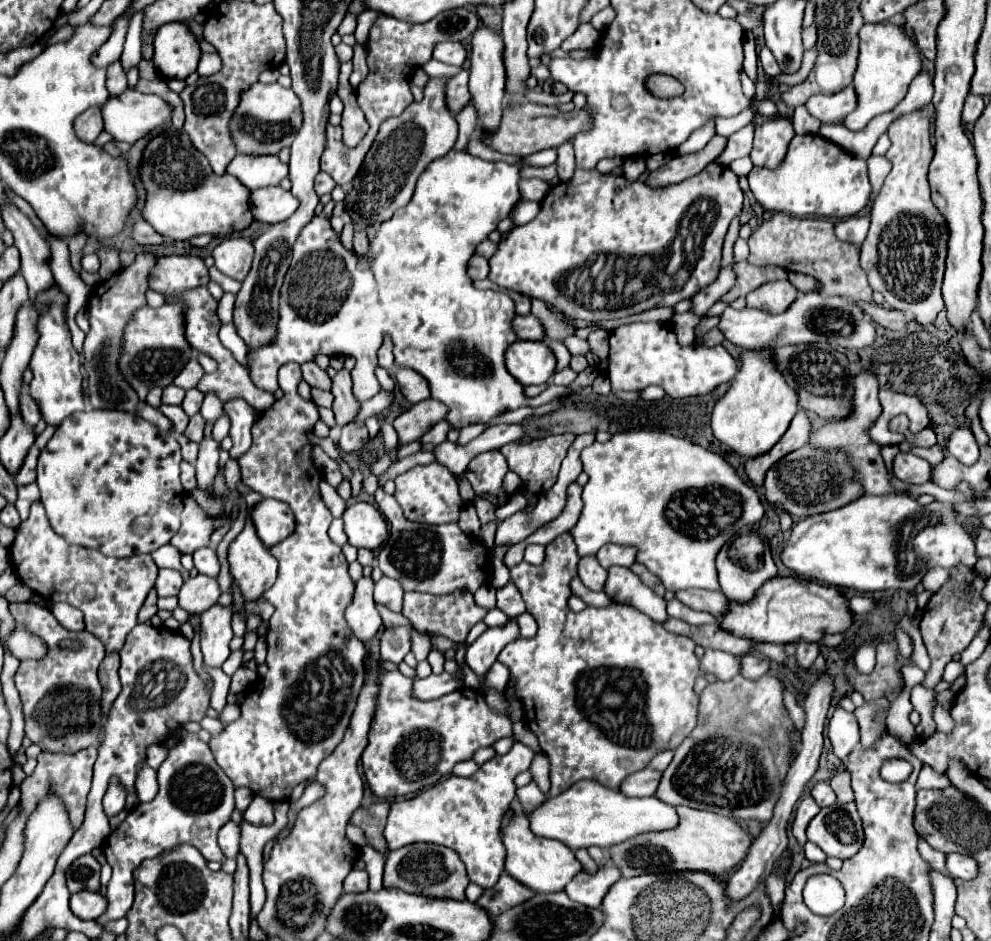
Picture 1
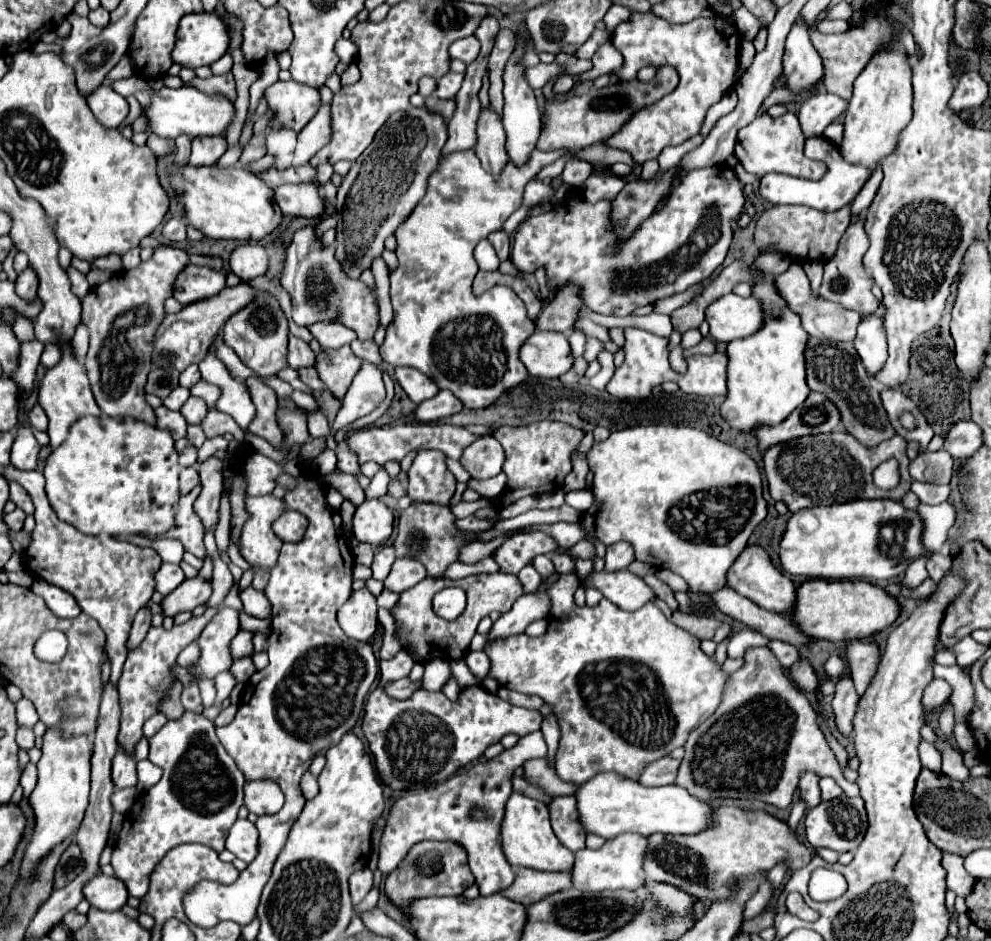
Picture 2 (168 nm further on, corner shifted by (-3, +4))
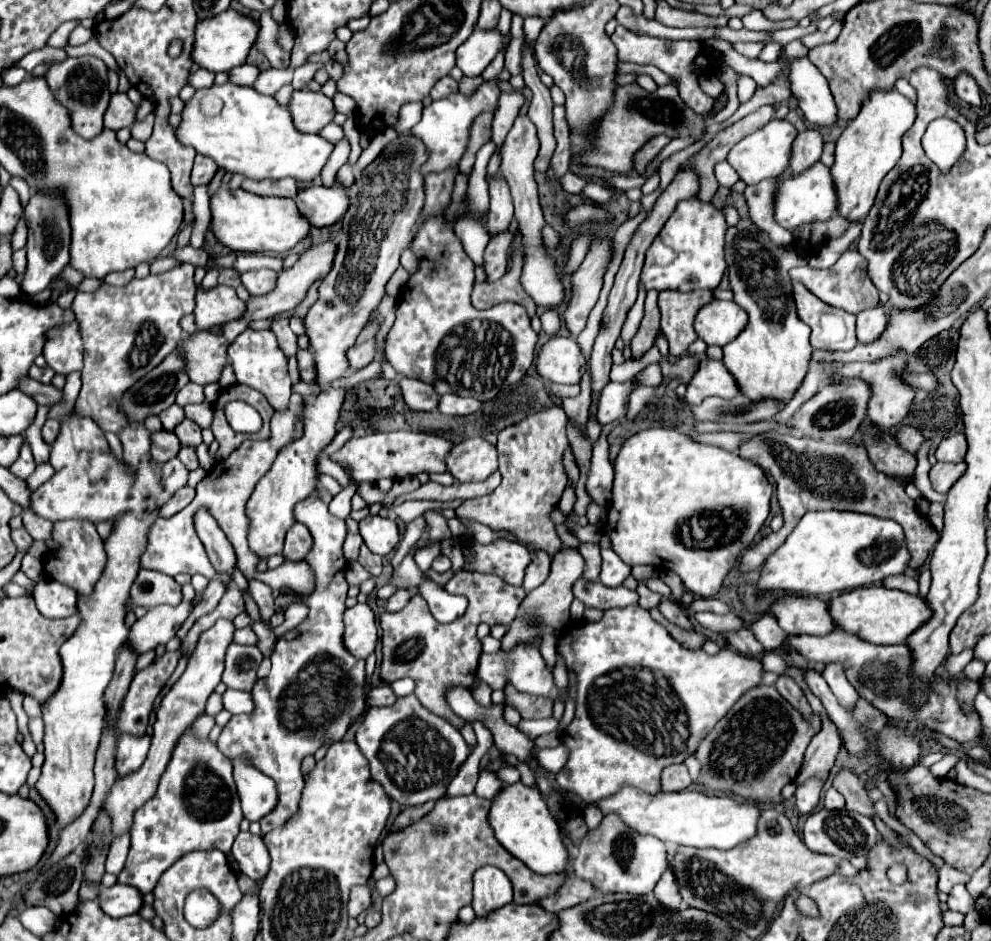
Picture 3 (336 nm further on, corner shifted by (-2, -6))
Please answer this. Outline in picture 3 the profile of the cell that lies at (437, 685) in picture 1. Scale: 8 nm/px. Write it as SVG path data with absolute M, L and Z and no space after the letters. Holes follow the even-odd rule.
M379 686L379 688L369 688L367 690L367 704L369 706L391 706L397 702L397 694L391 690L391 686Z

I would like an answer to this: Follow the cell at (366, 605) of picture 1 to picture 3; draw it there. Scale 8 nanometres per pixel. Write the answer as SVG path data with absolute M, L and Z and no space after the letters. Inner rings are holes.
M355 604L353 608L345 610L343 616L345 624L345 648L355 658L367 658L377 644L377 622L375 614L369 604Z

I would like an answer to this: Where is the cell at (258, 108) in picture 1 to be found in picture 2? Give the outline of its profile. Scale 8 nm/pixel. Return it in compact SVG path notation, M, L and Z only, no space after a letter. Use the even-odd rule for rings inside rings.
M294 80L290 82L276 82L270 88L266 88L266 100L272 110L276 110L276 118L272 120L274 124L282 124L286 128L294 128L300 132L310 118L320 108L320 92L312 86L298 84Z

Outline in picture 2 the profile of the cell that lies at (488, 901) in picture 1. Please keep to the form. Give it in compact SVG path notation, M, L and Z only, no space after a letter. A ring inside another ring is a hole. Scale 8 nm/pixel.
M518 868L514 884L502 894L510 900L518 900L524 906L530 906L570 886L572 872L538 872L532 868Z

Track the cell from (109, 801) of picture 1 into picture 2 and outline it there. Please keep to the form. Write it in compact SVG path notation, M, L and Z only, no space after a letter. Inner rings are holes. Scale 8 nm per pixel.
M118 748L114 762L112 762L112 780L114 780L116 788L136 786L136 782L138 782L138 778L136 778L136 758L122 748Z

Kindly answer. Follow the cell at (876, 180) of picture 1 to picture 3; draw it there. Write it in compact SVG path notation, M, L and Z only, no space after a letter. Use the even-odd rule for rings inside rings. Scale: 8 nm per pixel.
M849 248L841 254L841 258L827 270L813 270L809 266L797 266L789 270L789 276L801 284L805 284L815 296L819 296L825 304L841 308L851 314L859 314L861 310L869 310L879 304L879 292L873 286L867 274L867 262L855 248Z

